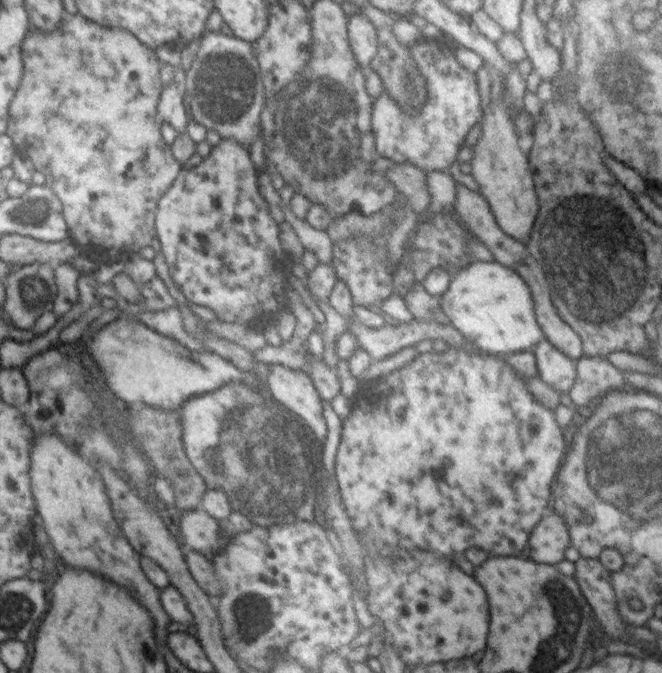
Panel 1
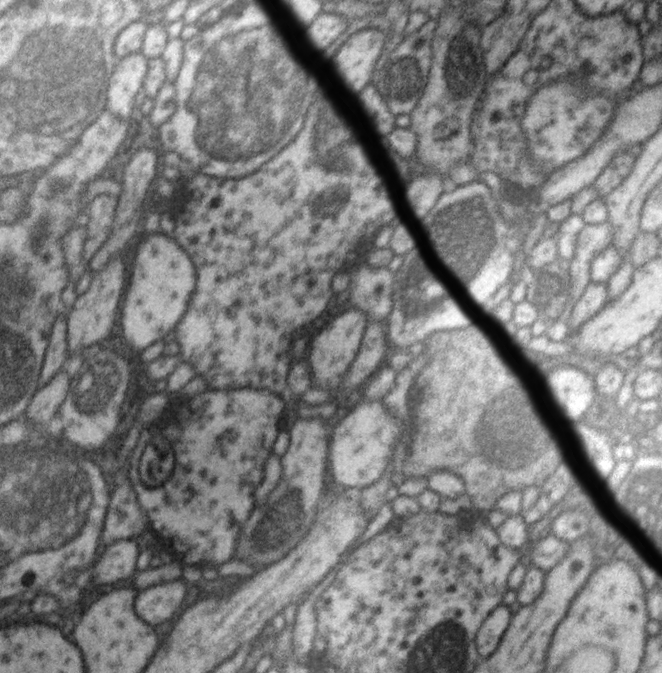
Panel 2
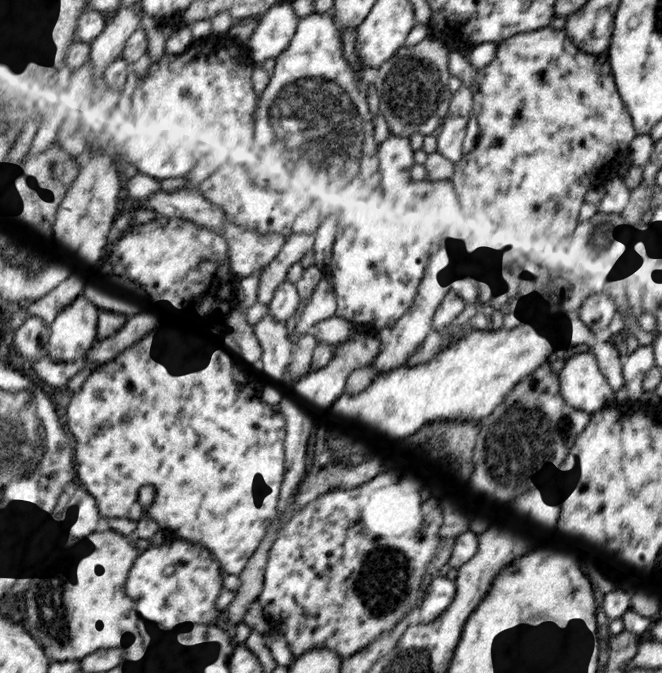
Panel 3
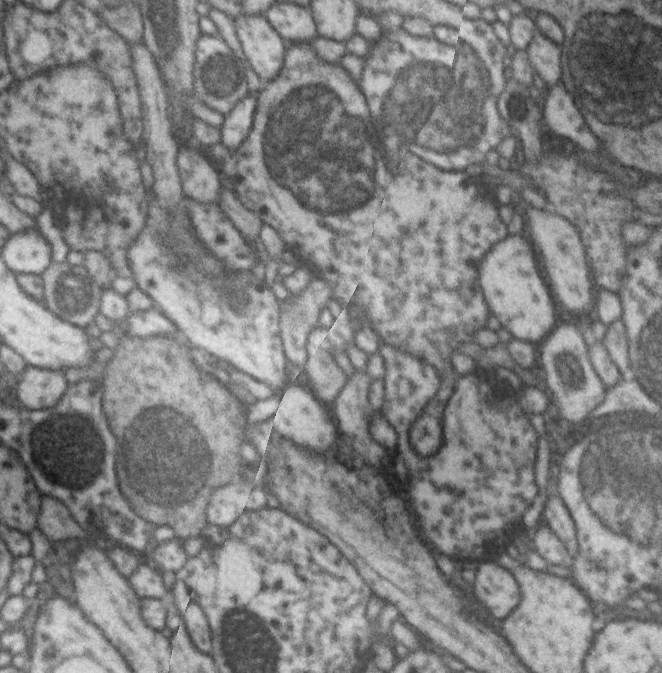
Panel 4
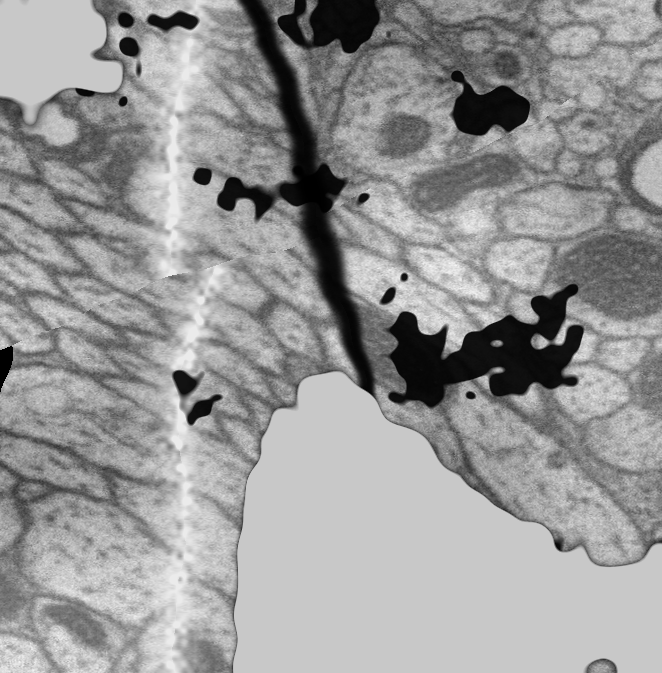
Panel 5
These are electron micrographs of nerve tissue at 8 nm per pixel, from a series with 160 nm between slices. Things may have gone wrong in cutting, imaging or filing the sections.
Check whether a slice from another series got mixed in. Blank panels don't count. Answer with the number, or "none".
5

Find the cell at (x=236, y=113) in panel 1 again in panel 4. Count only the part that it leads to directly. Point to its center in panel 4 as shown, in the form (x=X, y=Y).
(x=220, y=83)

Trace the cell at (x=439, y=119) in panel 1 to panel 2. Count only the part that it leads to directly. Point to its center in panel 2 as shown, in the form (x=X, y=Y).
(x=248, y=77)

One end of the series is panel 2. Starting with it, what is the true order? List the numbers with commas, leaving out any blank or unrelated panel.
2, 4, 3, 1

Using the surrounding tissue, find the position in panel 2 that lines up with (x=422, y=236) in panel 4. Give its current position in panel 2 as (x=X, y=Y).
(x=259, y=241)

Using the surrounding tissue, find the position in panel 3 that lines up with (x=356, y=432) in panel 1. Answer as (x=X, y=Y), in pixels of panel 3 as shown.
(x=266, y=403)

